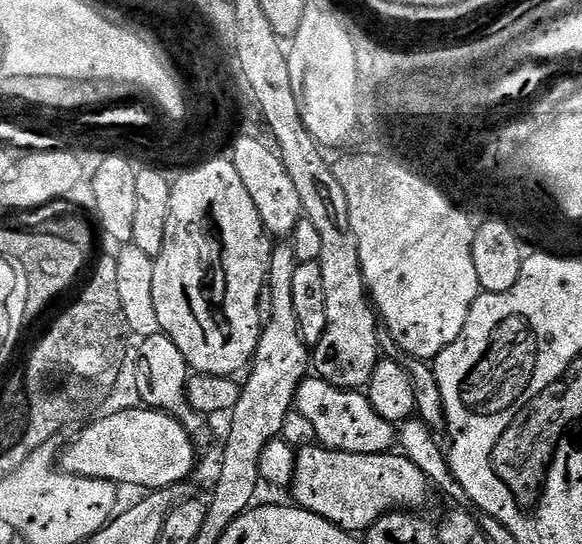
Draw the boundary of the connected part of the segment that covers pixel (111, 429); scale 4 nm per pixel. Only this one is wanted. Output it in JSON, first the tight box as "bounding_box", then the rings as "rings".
{"bounding_box":[59,406,198,490],"rings":[[[124,406],[120,410],[96,418],[101,420],[93,419],[84,426],[89,428],[81,427],[72,445],[59,453],[59,467],[70,475],[110,480],[117,486],[129,484],[132,488],[143,490],[183,485],[196,464],[198,448],[179,420],[164,411],[145,406]]]}

